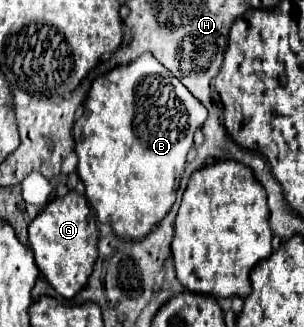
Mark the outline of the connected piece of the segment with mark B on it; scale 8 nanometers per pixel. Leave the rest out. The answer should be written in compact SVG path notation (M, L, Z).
M144 52L140 58L136 58L136 60L130 62L130 64L116 66L116 68L110 70L108 74L98 76L98 78L92 82L90 90L88 90L88 98L86 98L86 102L84 102L84 114L76 120L74 130L72 130L74 144L76 144L74 150L76 150L76 156L78 156L78 168L76 168L76 172L78 172L80 180L82 180L84 186L86 186L86 198L88 198L90 208L96 212L96 218L98 218L100 222L108 222L108 224L112 226L112 230L114 230L116 236L130 238L130 240L142 240L142 238L170 212L170 208L172 208L172 204L174 204L174 200L176 200L176 180L178 180L178 176L184 172L186 156L188 156L188 152L190 152L190 148L192 148L192 136L194 136L194 132L196 132L198 128L202 128L206 116L208 116L208 112L206 112L206 108L202 106L202 102L196 100L196 98L186 90L186 86L184 86L170 70L166 70L152 54L148 54L148 52Z

